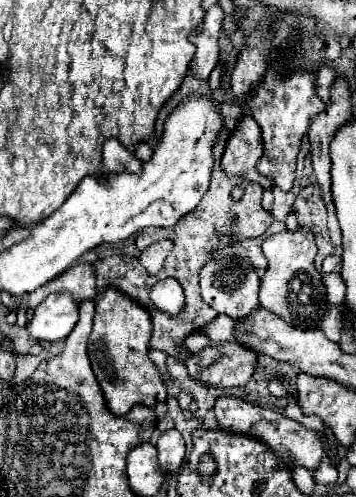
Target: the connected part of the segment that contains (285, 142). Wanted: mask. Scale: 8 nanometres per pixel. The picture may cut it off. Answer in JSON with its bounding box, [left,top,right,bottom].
[247,63,325,191]

